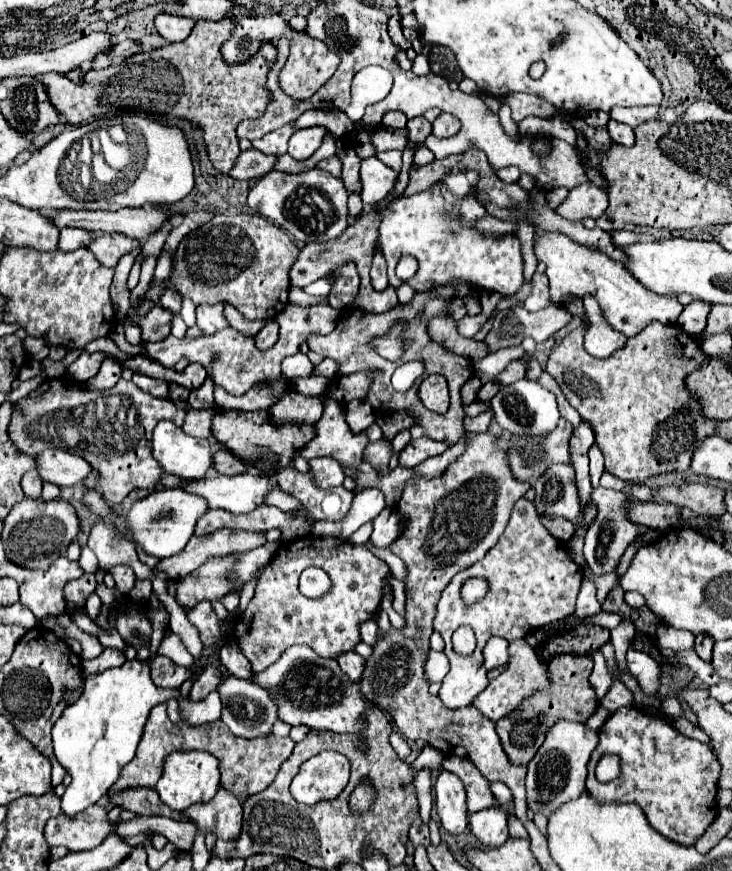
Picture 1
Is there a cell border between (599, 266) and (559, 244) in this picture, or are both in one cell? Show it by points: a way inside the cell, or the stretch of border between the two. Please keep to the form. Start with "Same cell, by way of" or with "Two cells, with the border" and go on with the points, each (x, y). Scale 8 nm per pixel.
Same cell, by way of (579, 258)

